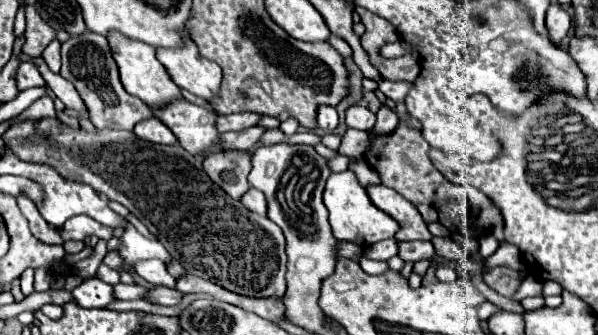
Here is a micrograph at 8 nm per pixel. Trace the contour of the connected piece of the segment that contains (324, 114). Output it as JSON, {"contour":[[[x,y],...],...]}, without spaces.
{"contour":[[[320,106],[320,110],[318,110],[318,124],[320,124],[320,128],[324,128],[328,132],[334,132],[336,126],[338,126],[336,110],[330,108],[330,106]]]}

